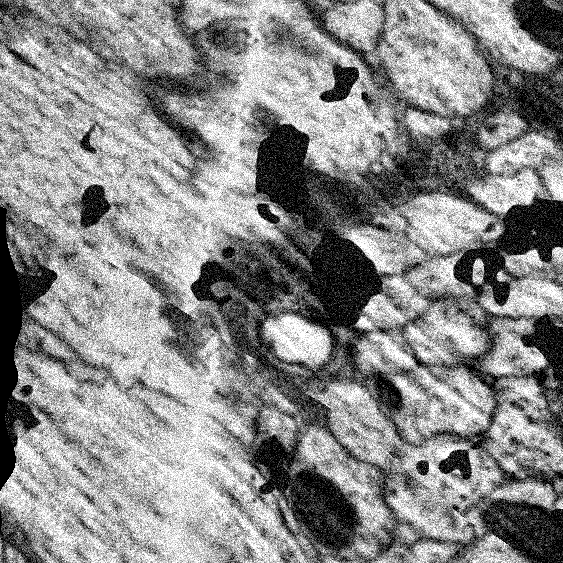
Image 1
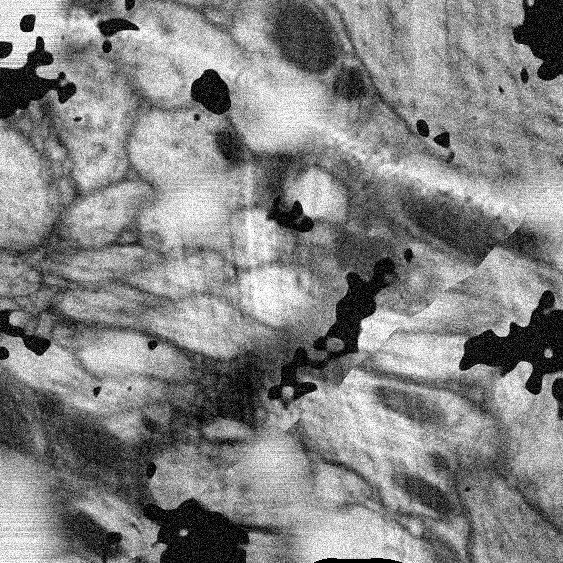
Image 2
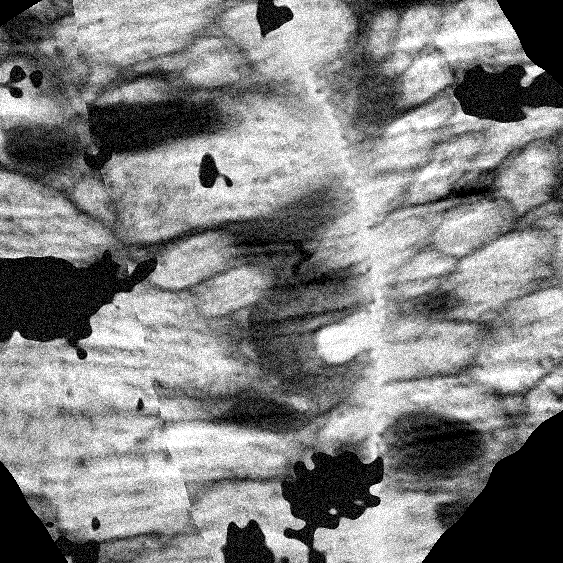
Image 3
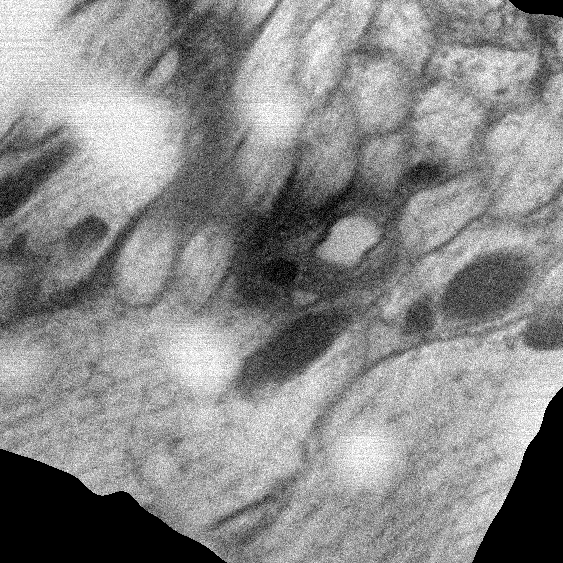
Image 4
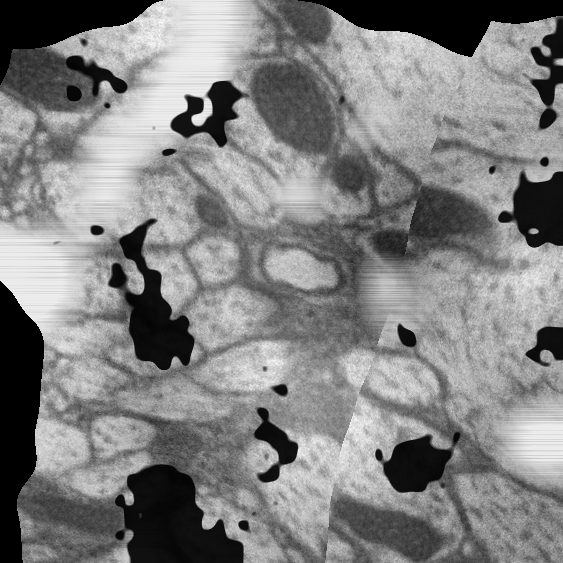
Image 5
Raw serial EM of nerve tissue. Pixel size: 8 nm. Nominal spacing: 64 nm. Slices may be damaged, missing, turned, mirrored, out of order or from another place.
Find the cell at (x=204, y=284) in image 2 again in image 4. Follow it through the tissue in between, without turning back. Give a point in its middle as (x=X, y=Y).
(x=321, y=51)

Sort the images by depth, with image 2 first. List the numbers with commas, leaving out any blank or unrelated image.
2, 1, 4, 5, 3

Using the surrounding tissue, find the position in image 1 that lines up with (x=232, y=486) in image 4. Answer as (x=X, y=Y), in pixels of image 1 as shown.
(x=91, y=335)

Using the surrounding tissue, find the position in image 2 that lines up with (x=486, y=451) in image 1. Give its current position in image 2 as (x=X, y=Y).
(x=128, y=85)

